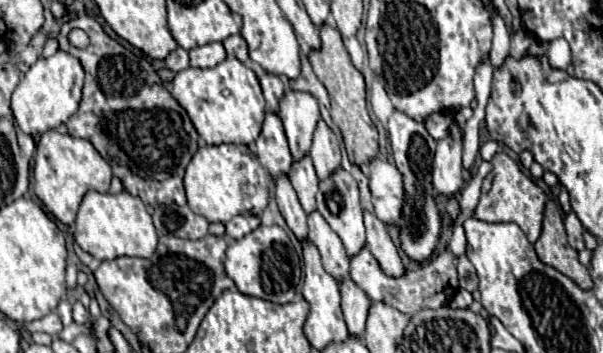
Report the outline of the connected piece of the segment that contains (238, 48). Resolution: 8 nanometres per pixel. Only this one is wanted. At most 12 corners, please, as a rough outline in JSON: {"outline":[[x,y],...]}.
{"outline":[[239,34],[223,40],[229,58],[249,62],[247,42]]}

